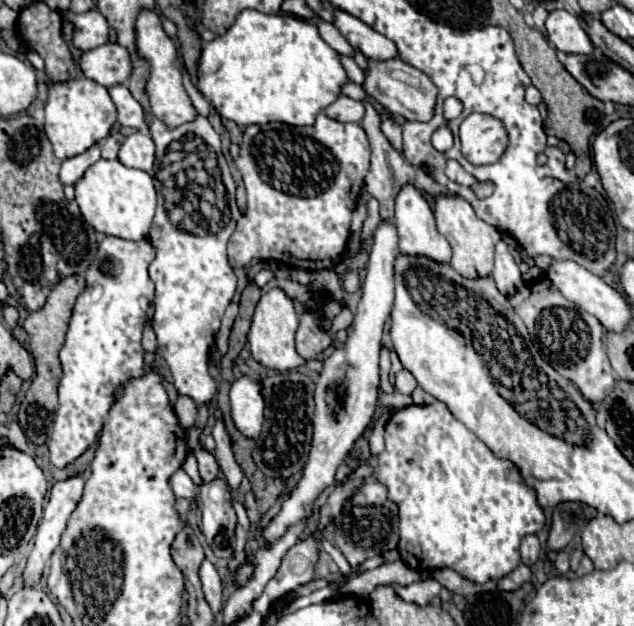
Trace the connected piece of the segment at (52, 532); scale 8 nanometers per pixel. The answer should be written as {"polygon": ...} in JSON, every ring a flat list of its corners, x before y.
{"polygon":[[74,476,74,478,68,478,66,482,56,482,54,488,50,490,50,500,44,508,44,518,42,522,38,524,38,532,36,532,36,544,34,544,34,550,32,554,28,556,28,562,26,562,26,568,22,572,22,580,24,580,24,586,38,586,38,582,42,580,42,574,46,570,46,564,50,562,54,550,60,546,60,538,66,530,66,522,70,518,70,514,76,510,80,498,82,498,82,488,84,488,84,478,82,476]]}

